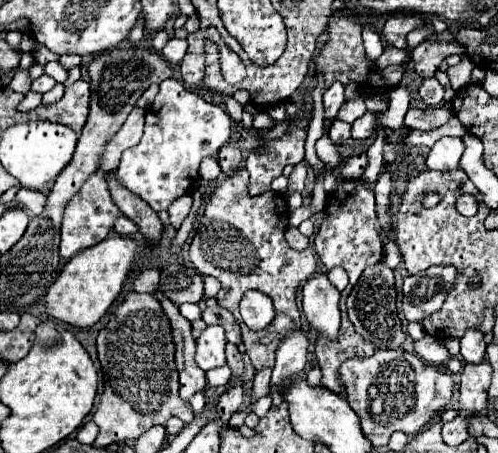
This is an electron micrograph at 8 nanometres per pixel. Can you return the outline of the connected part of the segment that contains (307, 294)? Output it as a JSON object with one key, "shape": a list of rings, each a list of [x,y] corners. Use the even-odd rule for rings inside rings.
{"shape":[[[326,274],[310,278],[302,286],[302,310],[316,332],[336,338],[340,328],[340,292],[332,286]]]}

